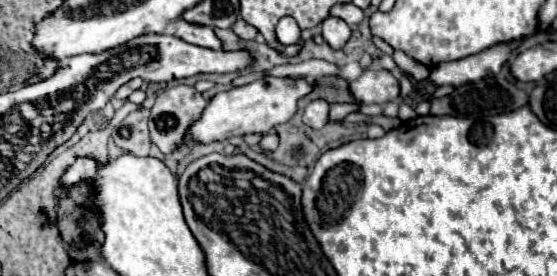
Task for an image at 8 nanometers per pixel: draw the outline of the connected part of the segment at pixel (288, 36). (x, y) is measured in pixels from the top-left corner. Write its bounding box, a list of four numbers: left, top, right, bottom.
[276,17,300,45]

